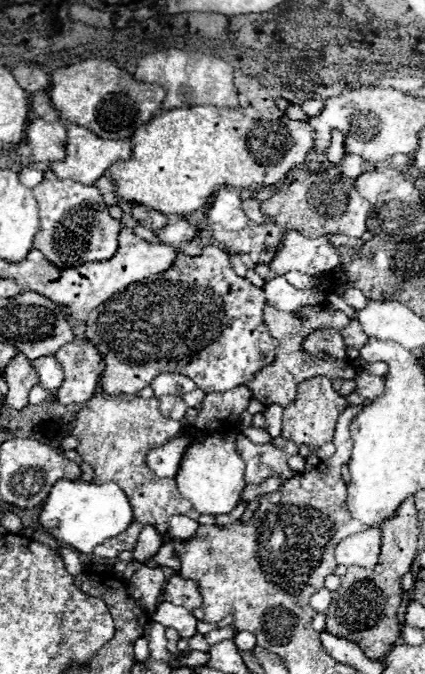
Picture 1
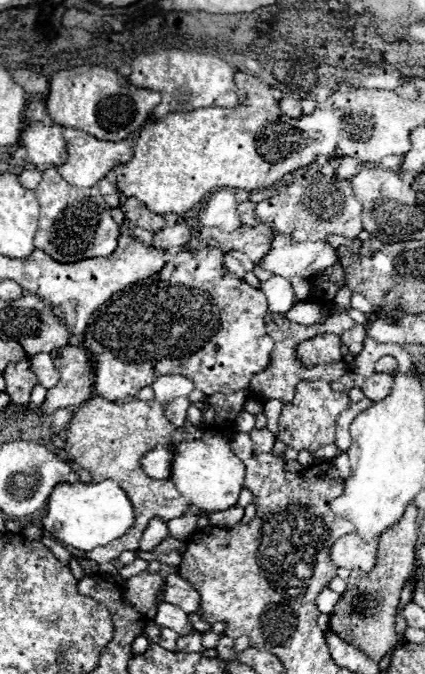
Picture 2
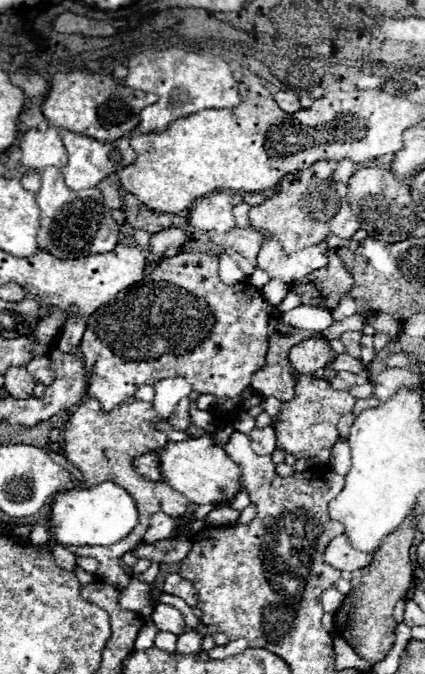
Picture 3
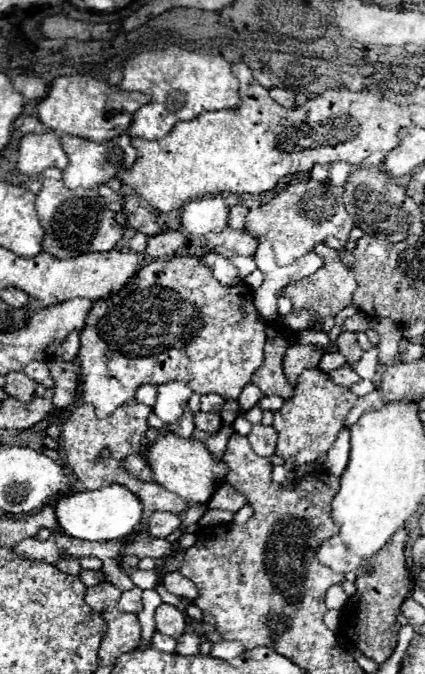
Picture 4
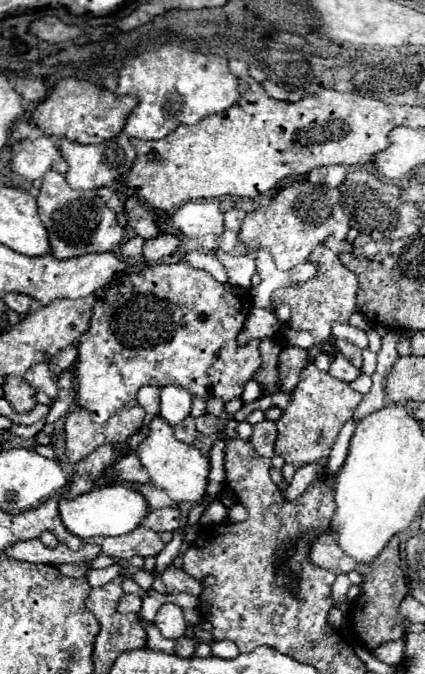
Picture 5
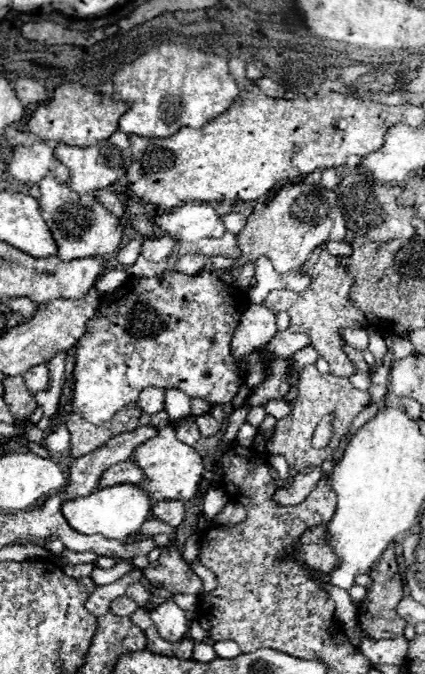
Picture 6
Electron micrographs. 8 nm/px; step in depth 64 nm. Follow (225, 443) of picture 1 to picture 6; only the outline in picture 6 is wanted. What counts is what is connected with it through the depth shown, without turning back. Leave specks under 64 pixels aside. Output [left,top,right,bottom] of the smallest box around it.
[130,410,204,500]

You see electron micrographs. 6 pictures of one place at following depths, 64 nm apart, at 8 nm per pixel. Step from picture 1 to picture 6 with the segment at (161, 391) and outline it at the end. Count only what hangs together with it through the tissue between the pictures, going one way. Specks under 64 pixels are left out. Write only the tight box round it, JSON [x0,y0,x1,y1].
[164,388,190,420]

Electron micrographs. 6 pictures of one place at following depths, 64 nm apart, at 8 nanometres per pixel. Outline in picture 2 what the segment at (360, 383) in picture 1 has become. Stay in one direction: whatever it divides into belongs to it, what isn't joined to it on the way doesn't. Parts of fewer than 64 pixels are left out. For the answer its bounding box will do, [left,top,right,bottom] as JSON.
[362,372,394,402]

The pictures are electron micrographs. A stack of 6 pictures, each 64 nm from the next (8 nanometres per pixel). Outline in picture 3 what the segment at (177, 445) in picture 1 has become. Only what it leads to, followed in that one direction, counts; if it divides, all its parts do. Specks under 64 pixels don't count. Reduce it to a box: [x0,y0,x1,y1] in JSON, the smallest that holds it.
[134,452,160,480]

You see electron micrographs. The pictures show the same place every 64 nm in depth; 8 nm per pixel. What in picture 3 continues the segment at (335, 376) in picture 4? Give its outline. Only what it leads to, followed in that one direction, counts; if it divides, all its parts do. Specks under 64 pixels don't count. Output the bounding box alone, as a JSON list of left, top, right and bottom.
[332,372,366,390]

